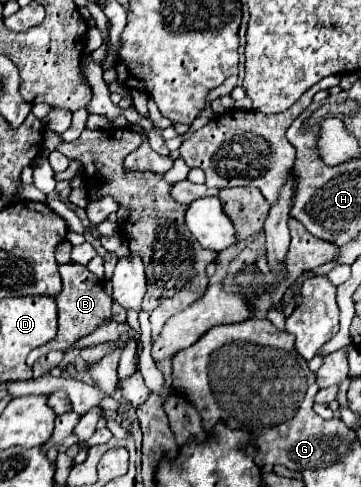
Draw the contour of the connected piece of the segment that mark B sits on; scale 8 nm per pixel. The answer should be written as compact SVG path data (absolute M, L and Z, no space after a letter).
M64 264L64 266L60 266L60 276L62 276L62 292L56 298L58 300L58 334L56 334L54 340L46 342L44 346L34 348L28 354L29 367L32 367L40 356L44 356L44 354L48 354L52 350L66 350L80 336L90 334L102 320L110 318L112 298L104 292L102 280L98 280L86 266L80 266L80 264Z

